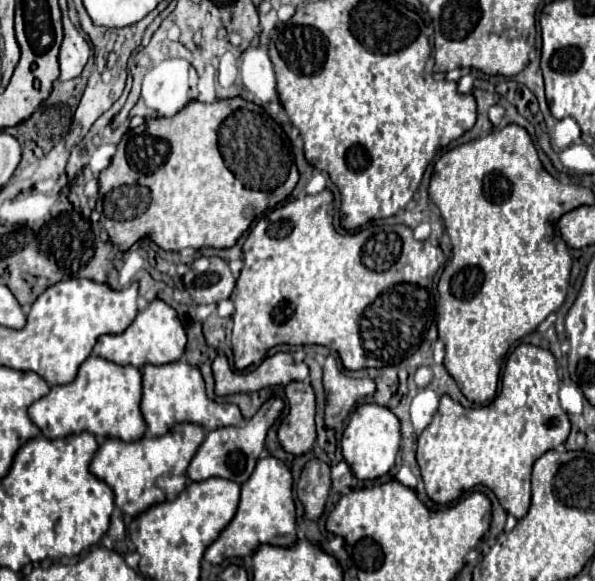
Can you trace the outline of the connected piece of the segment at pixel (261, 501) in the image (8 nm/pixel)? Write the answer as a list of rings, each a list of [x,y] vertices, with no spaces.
[[[261,457],[255,465],[251,477],[241,485],[241,501],[231,523],[219,533],[219,537],[205,549],[205,559],[213,565],[219,565],[225,557],[245,557],[261,543],[289,547],[297,541],[295,531],[295,503],[291,493],[291,471],[277,457]]]

